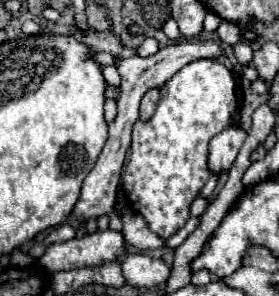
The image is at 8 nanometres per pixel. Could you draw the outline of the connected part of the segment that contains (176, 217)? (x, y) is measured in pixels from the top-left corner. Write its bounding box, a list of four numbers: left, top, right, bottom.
[122,60,236,238]

